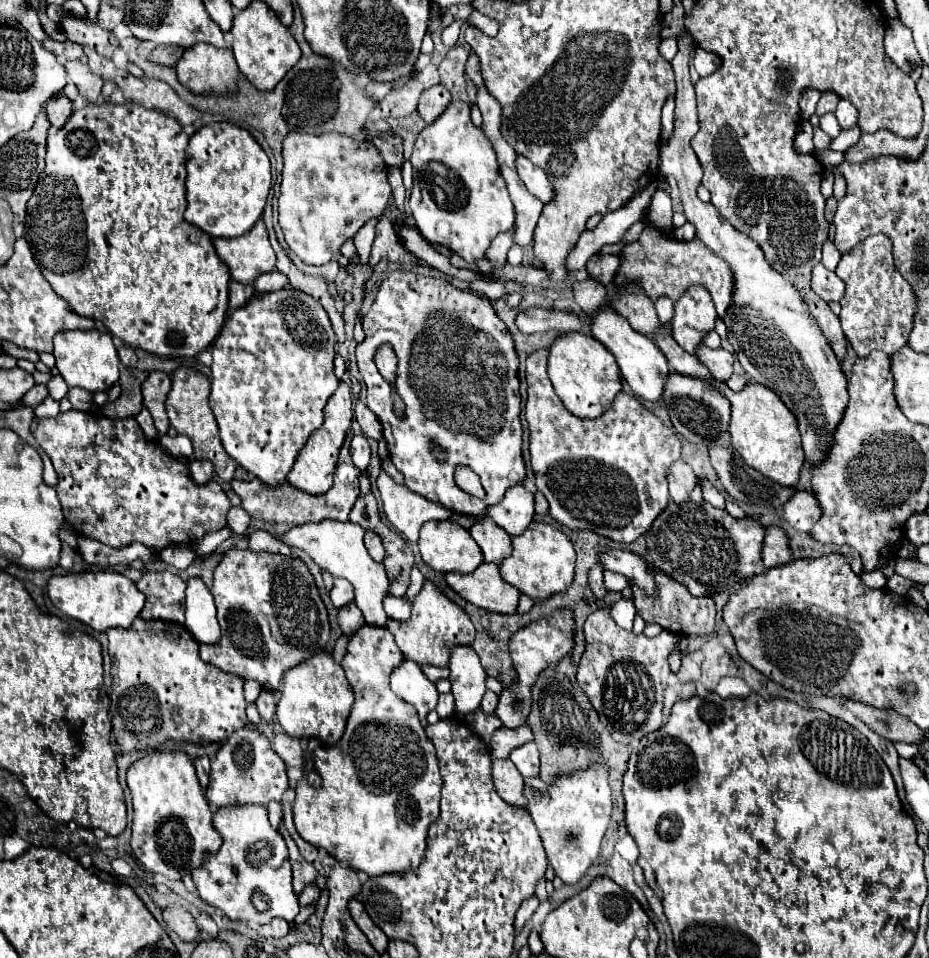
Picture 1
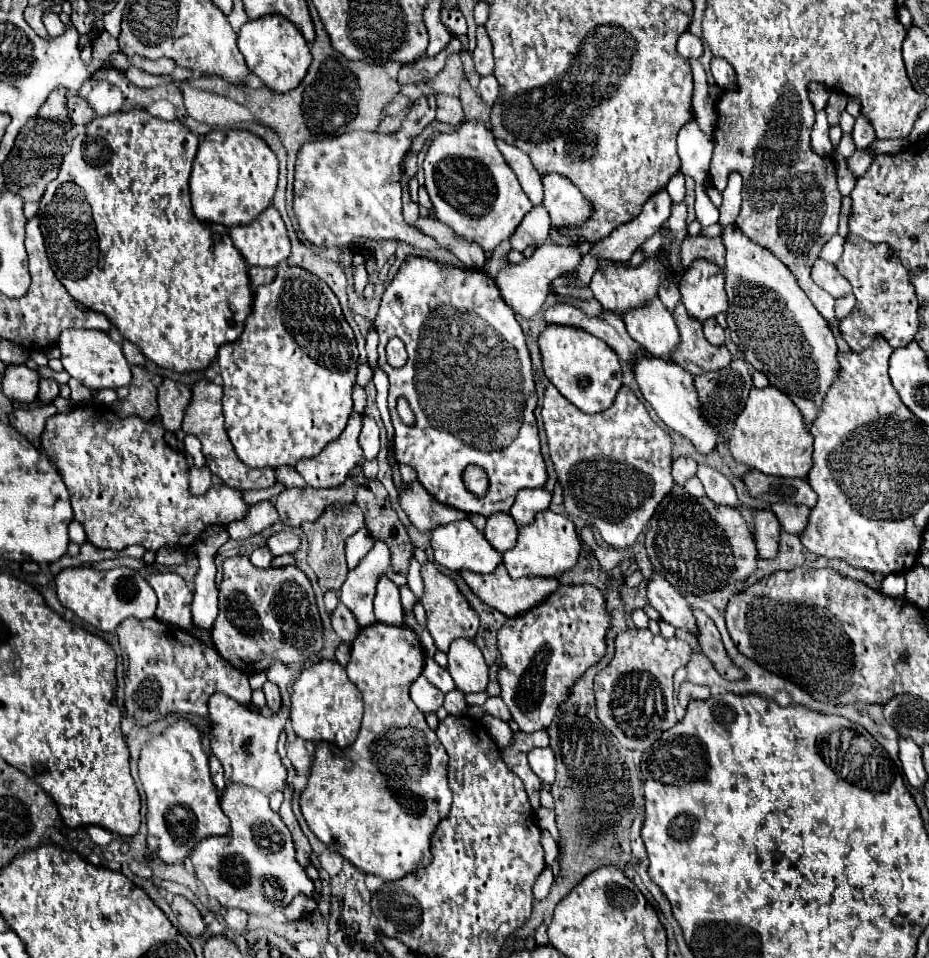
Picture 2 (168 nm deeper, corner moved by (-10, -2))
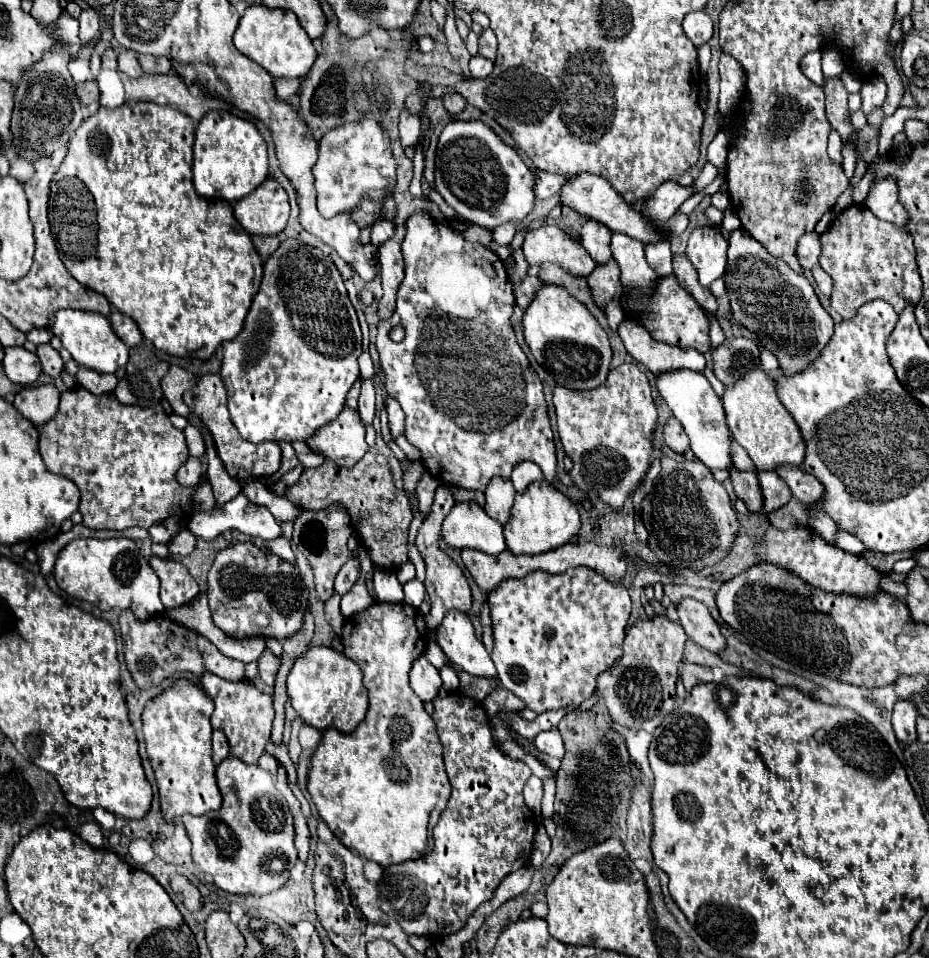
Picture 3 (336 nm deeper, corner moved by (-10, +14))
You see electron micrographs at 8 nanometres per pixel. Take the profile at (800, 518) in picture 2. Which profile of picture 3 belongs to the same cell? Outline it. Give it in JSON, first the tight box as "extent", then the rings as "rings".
{"extent":[758,472,792,512],"rings":[[[758,472],[762,496],[764,496],[764,512],[776,512],[792,500],[792,492],[788,484],[780,480],[776,472]]]}

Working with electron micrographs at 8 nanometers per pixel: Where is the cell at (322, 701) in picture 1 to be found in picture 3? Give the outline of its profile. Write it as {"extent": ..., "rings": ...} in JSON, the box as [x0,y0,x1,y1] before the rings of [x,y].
{"extent":[288,646,368,734],"rings":[[[330,646],[310,648],[294,662],[288,674],[288,696],[298,716],[318,730],[336,728],[348,734],[364,720],[368,710],[368,694],[362,686],[360,668],[344,652]]]}

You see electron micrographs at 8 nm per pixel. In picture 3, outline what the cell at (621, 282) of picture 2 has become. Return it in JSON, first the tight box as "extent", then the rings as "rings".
{"extent":[582,220,612,266],"rings":[[[588,220],[582,226],[582,246],[586,248],[586,252],[594,258],[594,262],[598,266],[612,260],[610,236],[612,236],[612,232],[604,224],[598,224],[594,220]]]}

